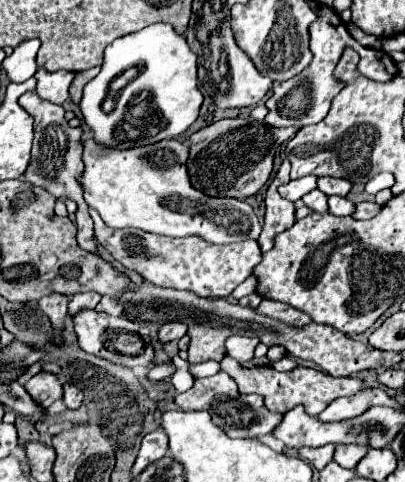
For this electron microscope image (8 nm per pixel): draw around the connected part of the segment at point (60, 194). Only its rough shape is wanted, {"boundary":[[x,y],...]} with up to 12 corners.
{"boundary":[[36,92],[20,96],[34,118],[22,180],[74,200],[78,244],[96,252],[78,178],[82,128]]}

